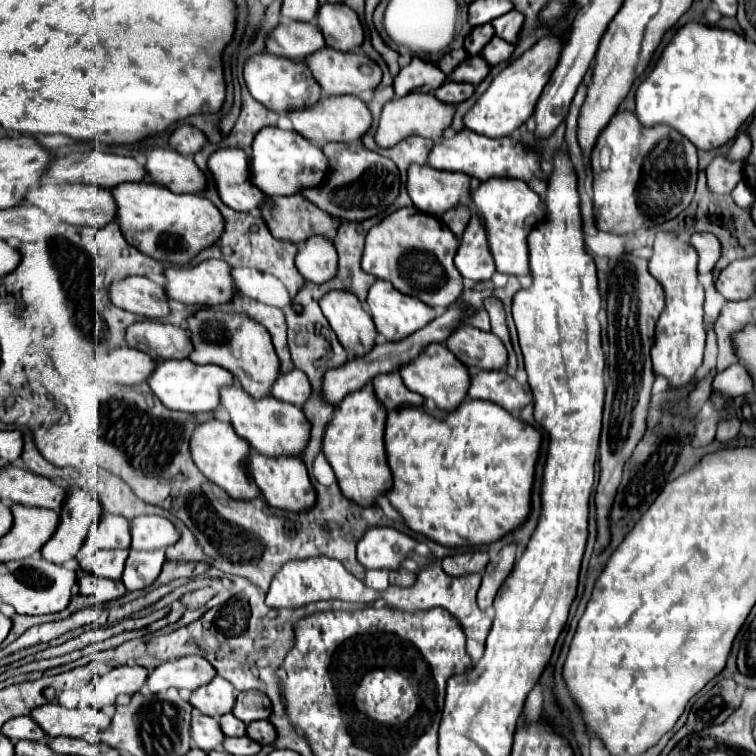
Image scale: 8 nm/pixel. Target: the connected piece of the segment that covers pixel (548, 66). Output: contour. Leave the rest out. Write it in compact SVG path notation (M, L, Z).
M543 37L539 39L529 51L525 51L519 59L511 61L501 73L495 75L489 89L479 97L479 101L465 113L463 123L467 129L485 135L485 137L509 137L513 131L517 131L535 109L535 103L549 81L551 71L557 65L561 53L561 41L555 37Z

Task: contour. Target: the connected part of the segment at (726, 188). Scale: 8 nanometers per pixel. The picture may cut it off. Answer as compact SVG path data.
M727 153L717 155L707 167L707 185L715 193L731 193L743 179L743 161L729 161Z

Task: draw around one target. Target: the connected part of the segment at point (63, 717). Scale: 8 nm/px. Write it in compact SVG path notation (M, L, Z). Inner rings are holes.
M55 703L33 709L31 717L49 737L83 737L89 731L103 731L109 725L109 719L93 707L67 709Z

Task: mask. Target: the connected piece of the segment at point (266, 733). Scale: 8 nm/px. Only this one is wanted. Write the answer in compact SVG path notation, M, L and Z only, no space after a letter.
M267 719L265 721L253 721L247 725L247 737L257 741L259 745L271 745L275 741L275 729Z

